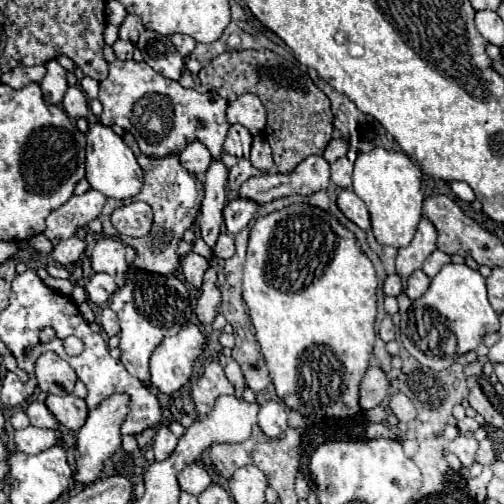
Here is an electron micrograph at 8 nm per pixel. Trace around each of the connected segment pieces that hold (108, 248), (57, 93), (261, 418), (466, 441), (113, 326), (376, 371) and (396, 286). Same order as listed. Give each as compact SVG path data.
M100 239L92 249L92 269L98 273L108 273L116 281L122 281L128 263L124 259L124 243L118 239Z
M52 59L52 61L46 63L46 75L44 75L40 87L42 87L44 97L46 97L48 103L58 105L62 101L62 97L64 97L64 93L68 89L66 69L56 59Z
M268 401L258 411L258 425L266 437L278 437L288 429L288 415L278 401Z
M458 435L454 441L450 441L448 445L450 453L454 453L464 465L472 465L474 463L474 453L478 449L478 443L474 437L464 437L464 435Z
M106 307L106 309L102 311L102 315L100 315L100 325L102 325L102 329L106 331L106 335L108 335L108 337L112 337L112 335L118 335L118 333L120 333L118 315L116 315L110 307Z
M370 367L360 383L360 407L370 409L388 397L388 377L380 367Z
M394 273L394 275L388 275L382 289L384 289L384 295L396 297L396 295L402 291L402 279L400 279L396 273Z

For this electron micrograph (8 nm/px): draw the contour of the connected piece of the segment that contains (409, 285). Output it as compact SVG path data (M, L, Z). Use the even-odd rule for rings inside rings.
M414 271L406 281L406 295L410 297L410 301L414 301L426 293L428 285L430 285L430 279L422 271Z

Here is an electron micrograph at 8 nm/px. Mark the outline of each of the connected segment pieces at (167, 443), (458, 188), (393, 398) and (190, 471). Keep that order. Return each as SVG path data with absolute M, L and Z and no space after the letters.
M166 425L158 427L158 431L154 435L154 443L152 443L152 449L156 453L156 461L164 461L174 451L176 443L178 443L178 439L174 437L174 433Z
M452 181L452 183L448 183L448 187L450 187L452 193L454 193L456 197L460 197L462 201L468 201L468 203L474 201L474 191L472 191L468 185L464 185L464 183L460 183L460 181Z
M404 393L390 395L390 403L388 405L390 405L392 413L398 417L400 423L410 423L416 417L416 409L414 409L412 401Z
M192 463L178 473L178 483L180 483L182 491L188 491L192 495L200 495L206 487L212 485L212 479L200 463Z

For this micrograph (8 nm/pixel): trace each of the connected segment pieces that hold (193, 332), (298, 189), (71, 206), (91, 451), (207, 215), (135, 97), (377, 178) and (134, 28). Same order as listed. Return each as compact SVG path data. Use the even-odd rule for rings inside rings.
M188 323L178 335L164 339L150 357L150 383L164 395L180 391L192 375L194 361L206 349L206 339L196 323Z
M310 155L294 167L292 173L270 171L260 177L248 179L240 187L240 197L256 203L270 203L288 195L312 195L326 189L330 183L330 165L320 155Z
M88 189L82 195L72 195L62 207L48 215L44 235L50 241L72 237L80 227L86 227L100 215L104 203L106 197L94 189Z
M112 393L110 397L106 397L96 409L88 411L88 419L84 423L84 427L78 431L78 441L76 441L76 471L74 471L74 481L76 483L92 483L104 461L108 461L120 447L120 425L124 423L124 419L128 417L128 407L130 397L126 393Z
M214 161L204 179L204 199L200 207L200 231L202 239L210 249L214 249L216 239L220 235L220 227L224 223L222 209L226 205L226 193L224 183L228 177L228 169L222 165L222 161Z
M116 59L110 63L108 77L100 83L98 99L104 105L100 121L104 125L120 125L124 131L130 131L144 157L162 159L172 153L180 153L192 141L204 143L214 159L220 159L222 155L222 143L230 123L224 115L228 101L218 93L184 89L178 81L162 77L144 61L136 63Z
M376 147L368 153L358 155L354 163L352 181L354 193L364 201L364 205L370 211L376 241L380 245L390 245L394 249L408 247L422 219L422 201L424 201L424 193L420 193L422 171L404 153Z
M128 15L126 19L124 19L124 23L120 25L120 39L124 39L124 41L130 41L130 43L136 43L136 39L138 39L138 17L136 15Z

